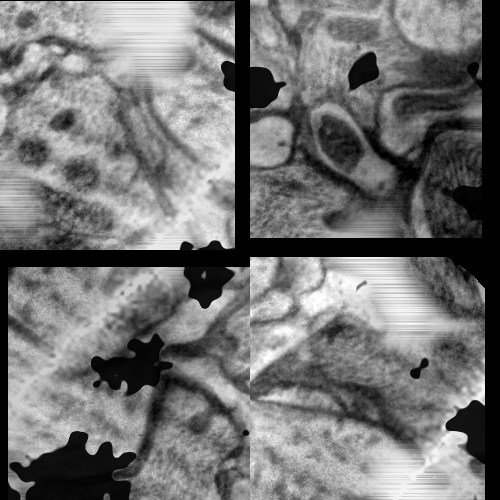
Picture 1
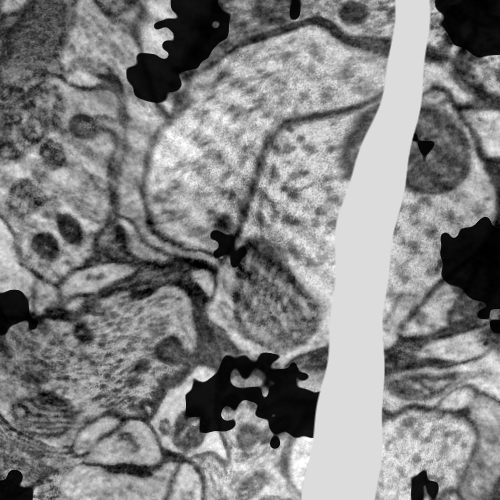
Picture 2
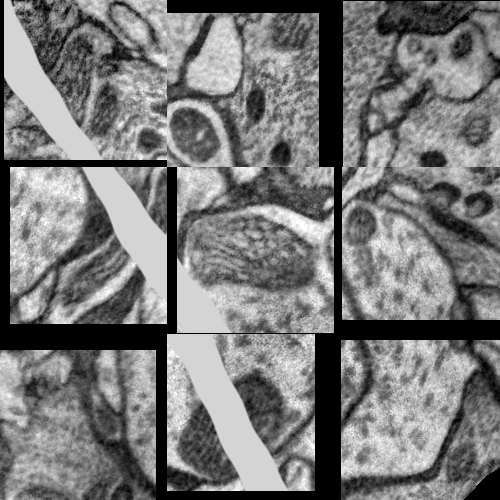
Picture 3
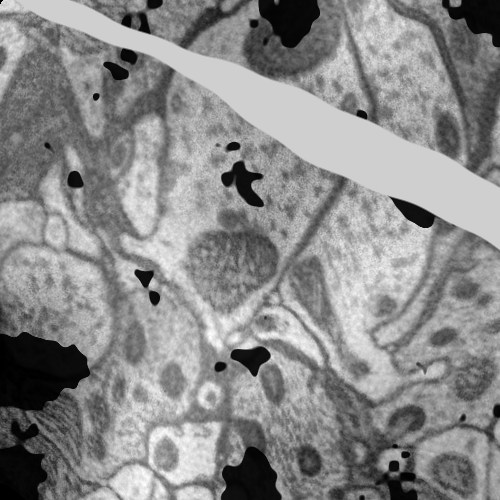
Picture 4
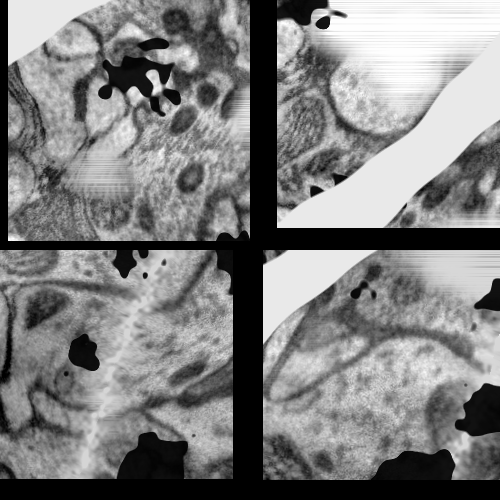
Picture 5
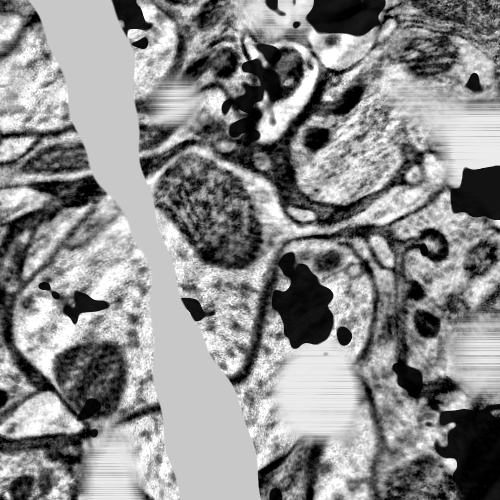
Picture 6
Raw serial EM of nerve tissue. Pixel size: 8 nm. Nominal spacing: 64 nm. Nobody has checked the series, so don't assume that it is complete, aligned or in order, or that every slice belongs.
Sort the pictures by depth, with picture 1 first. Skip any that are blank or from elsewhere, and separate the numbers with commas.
1, 3, 6, 2, 5, 4

